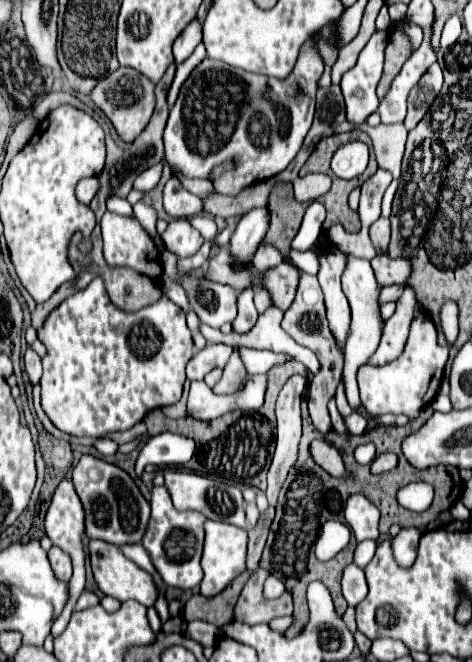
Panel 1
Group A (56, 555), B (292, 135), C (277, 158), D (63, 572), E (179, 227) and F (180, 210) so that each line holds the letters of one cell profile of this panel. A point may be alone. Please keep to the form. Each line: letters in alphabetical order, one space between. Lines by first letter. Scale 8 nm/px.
A D
B C
E
F

